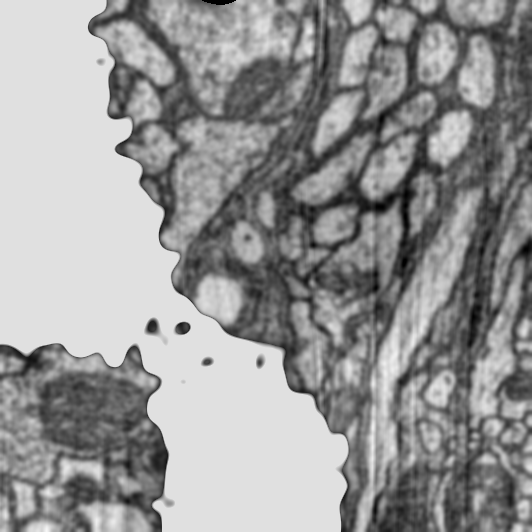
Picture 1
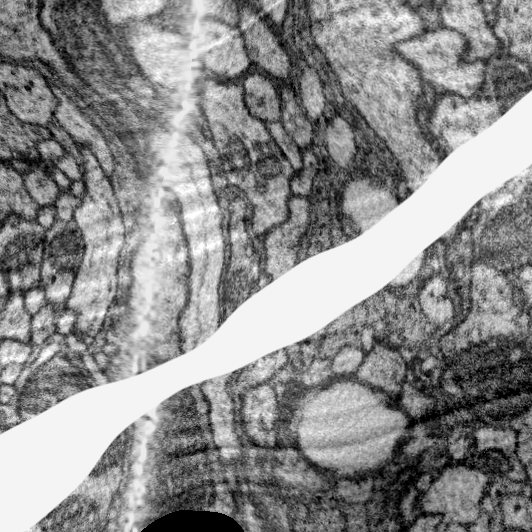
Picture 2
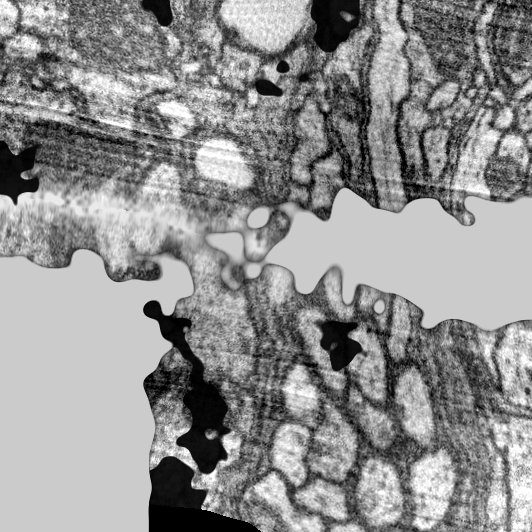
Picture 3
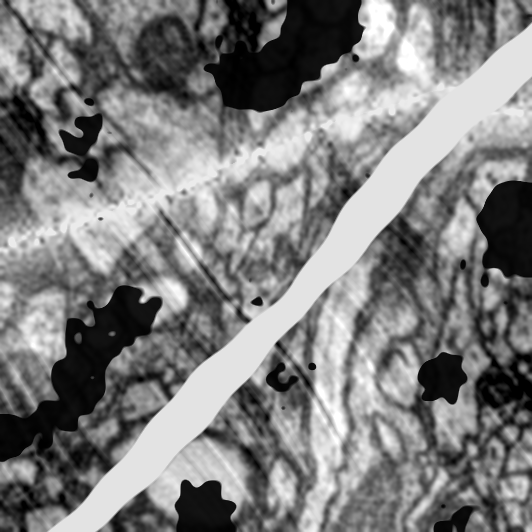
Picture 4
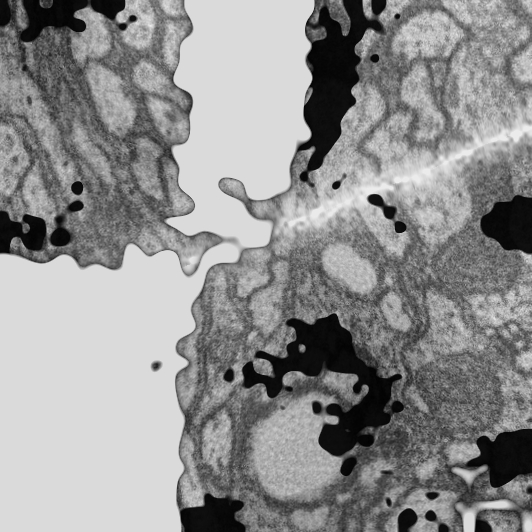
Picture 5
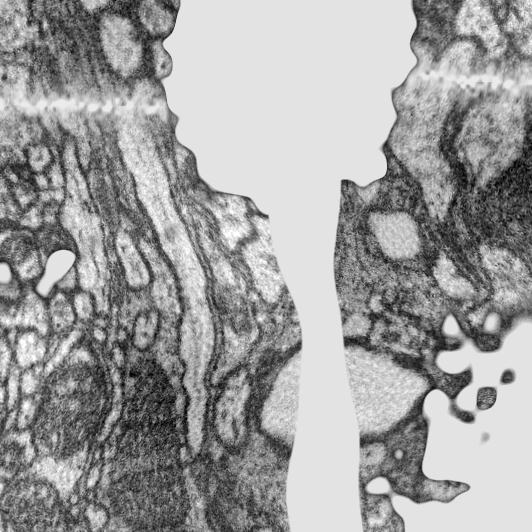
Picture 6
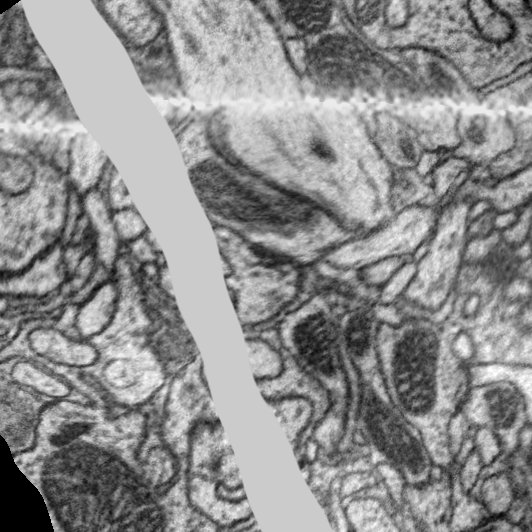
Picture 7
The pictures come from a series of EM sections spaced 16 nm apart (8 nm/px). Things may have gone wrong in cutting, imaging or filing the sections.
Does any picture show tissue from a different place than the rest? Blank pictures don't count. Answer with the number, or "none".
7

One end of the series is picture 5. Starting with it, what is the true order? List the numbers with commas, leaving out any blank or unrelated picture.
5, 4, 2, 3, 6, 1

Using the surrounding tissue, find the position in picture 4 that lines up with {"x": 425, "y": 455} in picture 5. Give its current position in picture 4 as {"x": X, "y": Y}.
{"x": 55, "y": 471}

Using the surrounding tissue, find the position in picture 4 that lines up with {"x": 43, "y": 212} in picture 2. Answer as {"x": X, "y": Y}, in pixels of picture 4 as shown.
{"x": 525, "y": 361}

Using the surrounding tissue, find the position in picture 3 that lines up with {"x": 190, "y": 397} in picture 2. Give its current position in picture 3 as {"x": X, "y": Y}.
{"x": 418, "y": 29}

